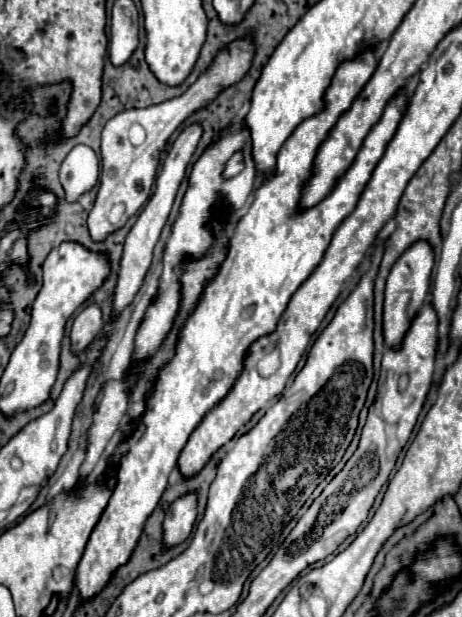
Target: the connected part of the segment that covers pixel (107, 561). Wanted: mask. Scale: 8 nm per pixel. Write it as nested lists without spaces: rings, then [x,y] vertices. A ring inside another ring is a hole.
[[[366,49],[354,61],[344,61],[340,65],[330,89],[326,91],[326,109],[298,125],[292,137],[282,145],[274,177],[270,175],[266,181],[262,181],[254,193],[248,213],[236,223],[230,235],[228,255],[218,275],[206,285],[196,311],[190,315],[190,321],[186,321],[182,327],[178,337],[178,353],[174,361],[160,373],[158,385],[152,393],[152,399],[148,401],[146,417],[142,417],[138,429],[128,437],[128,441],[120,443],[112,453],[118,469],[118,481],[78,565],[74,585],[80,589],[82,599],[94,597],[98,591],[102,591],[112,573],[128,561],[148,515],[154,511],[168,485],[170,471],[174,469],[190,433],[198,427],[198,421],[202,421],[202,417],[218,401],[222,401],[222,397],[226,397],[230,385],[234,385],[238,373],[242,371],[246,349],[258,337],[276,329],[276,323],[290,297],[322,261],[336,227],[356,207],[358,197],[366,187],[376,163],[396,133],[406,107],[404,91],[400,91],[388,103],[382,119],[364,139],[354,165],[336,183],[334,191],[322,203],[306,211],[298,209],[298,199],[302,185],[310,177],[318,145],[326,139],[338,117],[358,97],[362,85],[366,85],[374,69],[376,59],[372,49]]]

